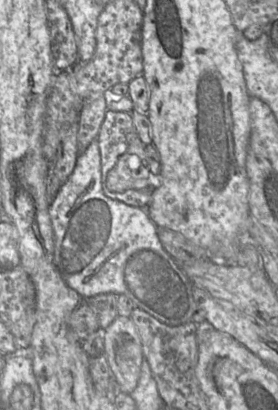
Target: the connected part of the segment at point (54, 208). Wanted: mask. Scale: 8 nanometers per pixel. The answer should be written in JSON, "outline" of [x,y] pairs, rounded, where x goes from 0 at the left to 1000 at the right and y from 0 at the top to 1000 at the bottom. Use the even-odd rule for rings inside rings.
{"outline":[[[349,341],[277,383],[259,424],[176,500],[176,524],[194,573],[194,644],[234,690],[295,727],[371,715],[446,717],[489,751],[597,793],[691,783],[709,756],[691,688],[586,605],[565,551],[522,510],[378,478]]]}

